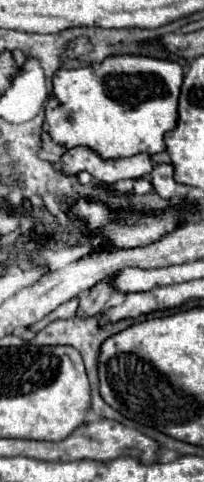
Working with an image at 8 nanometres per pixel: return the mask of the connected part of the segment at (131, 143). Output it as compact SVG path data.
M114 54L100 64L84 68L60 68L54 74L54 90L46 104L48 134L64 148L86 146L98 152L104 160L162 152L166 150L164 134L170 132L178 120L178 94L182 80L184 70L178 62L134 54Z

